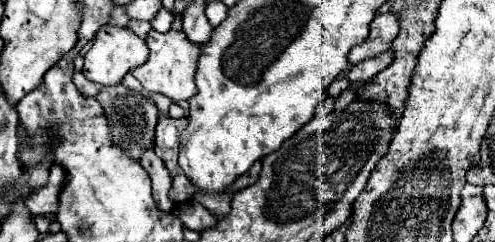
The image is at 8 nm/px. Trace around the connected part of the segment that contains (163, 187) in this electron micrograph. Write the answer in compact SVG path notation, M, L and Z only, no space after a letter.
M145 152L141 156L141 164L143 168L147 170L149 178L151 178L151 184L153 184L153 198L155 198L155 204L163 210L163 212L171 212L173 210L173 204L167 196L169 188L171 188L171 174L167 170L167 166L163 164L163 160L159 160L155 156L155 152Z

